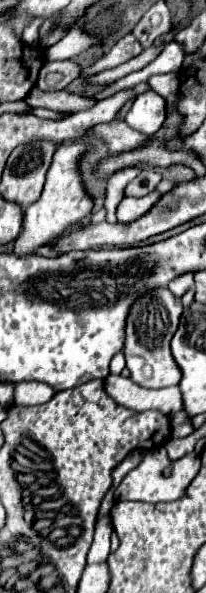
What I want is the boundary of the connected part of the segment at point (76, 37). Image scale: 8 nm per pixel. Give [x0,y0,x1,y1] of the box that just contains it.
[45,28,95,60]

